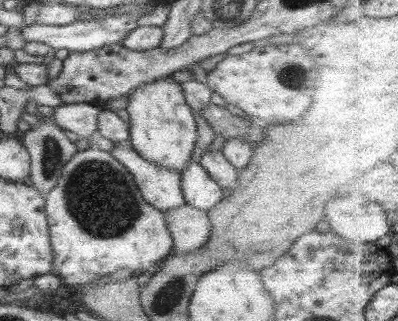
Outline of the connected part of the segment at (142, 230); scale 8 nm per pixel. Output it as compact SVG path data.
M88 148L86 150L76 151L70 160L67 160L59 172L56 184L43 196L43 211L46 217L47 229L49 234L50 249L52 249L52 268L50 274L60 279L60 282L66 287L81 286L95 280L106 278L114 278L119 271L130 270L132 273L141 270L142 273L148 270L158 268L160 262L164 261L172 254L172 239L169 230L166 228L163 212L156 210L153 206L146 204L140 196L139 190L131 177L131 174L118 162L109 152L99 150L97 148Z

